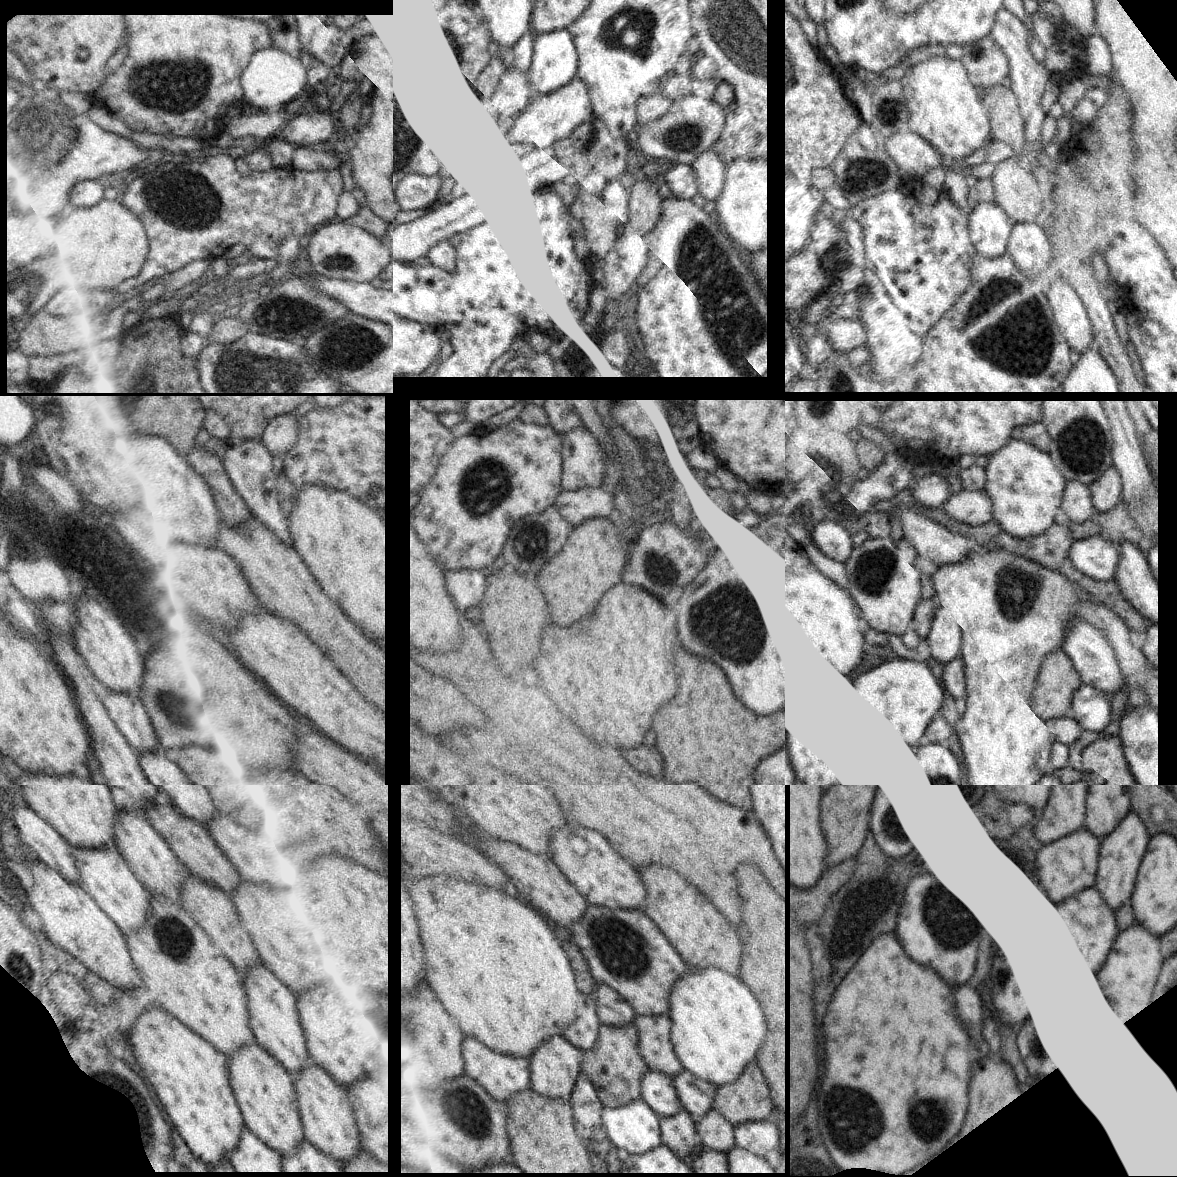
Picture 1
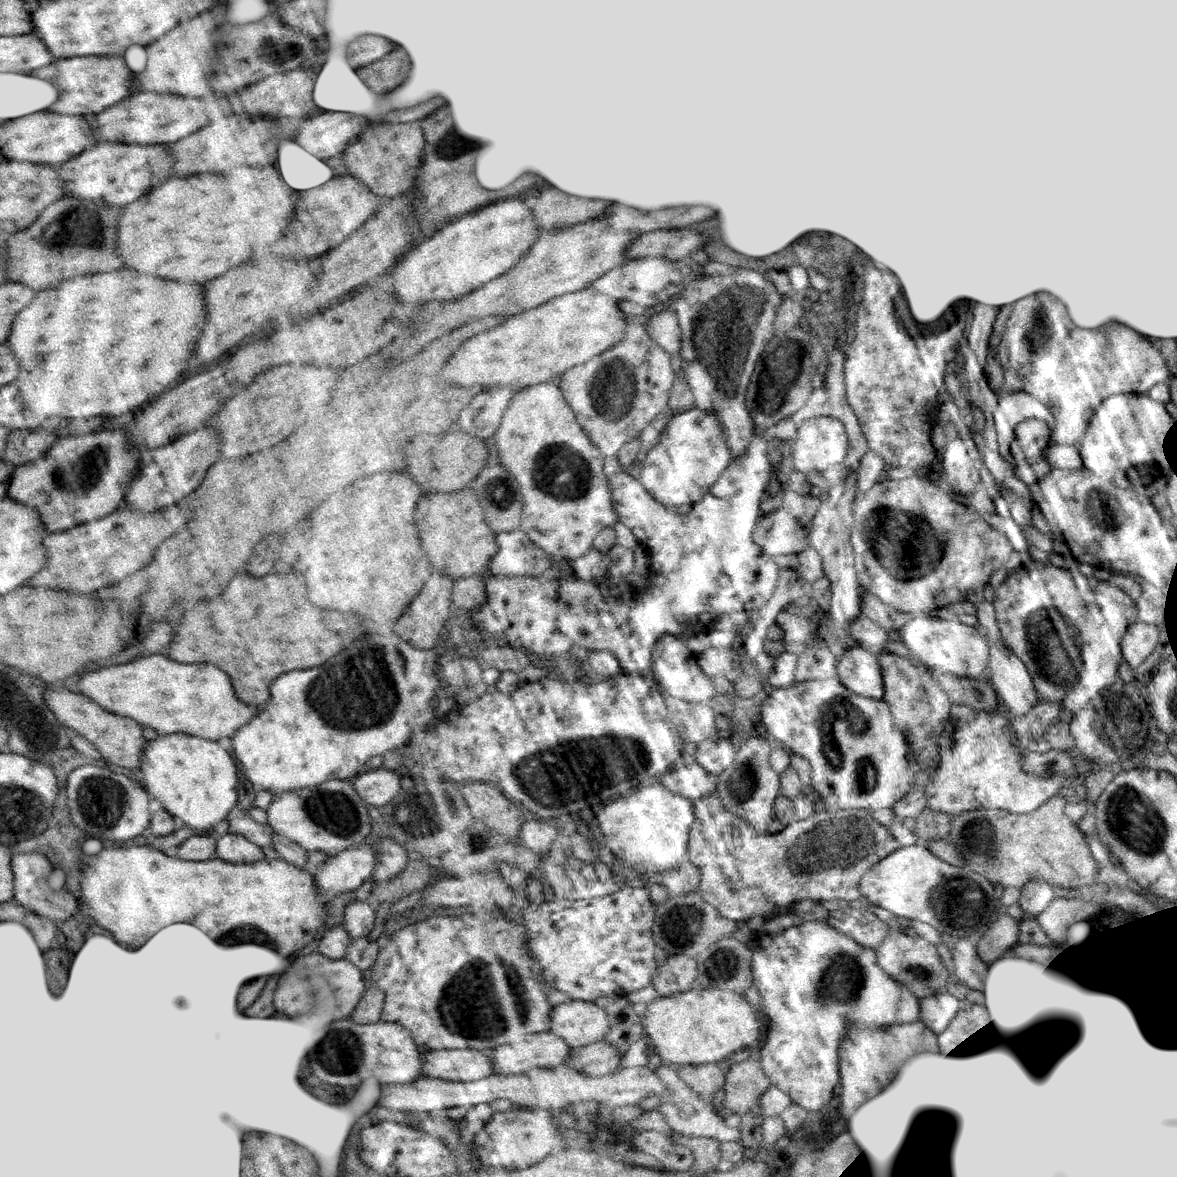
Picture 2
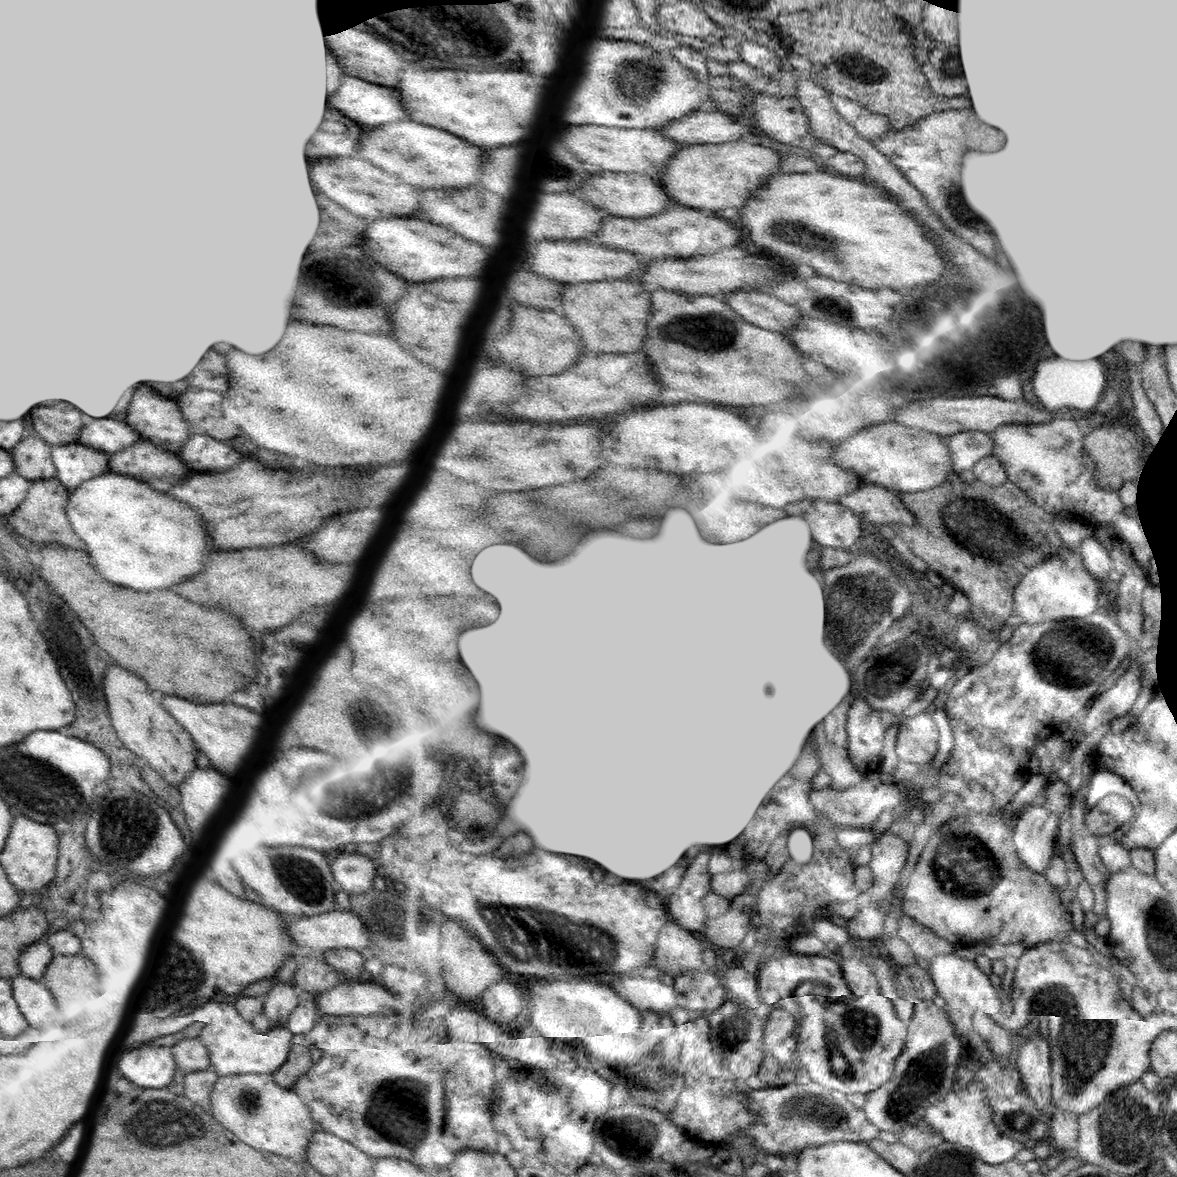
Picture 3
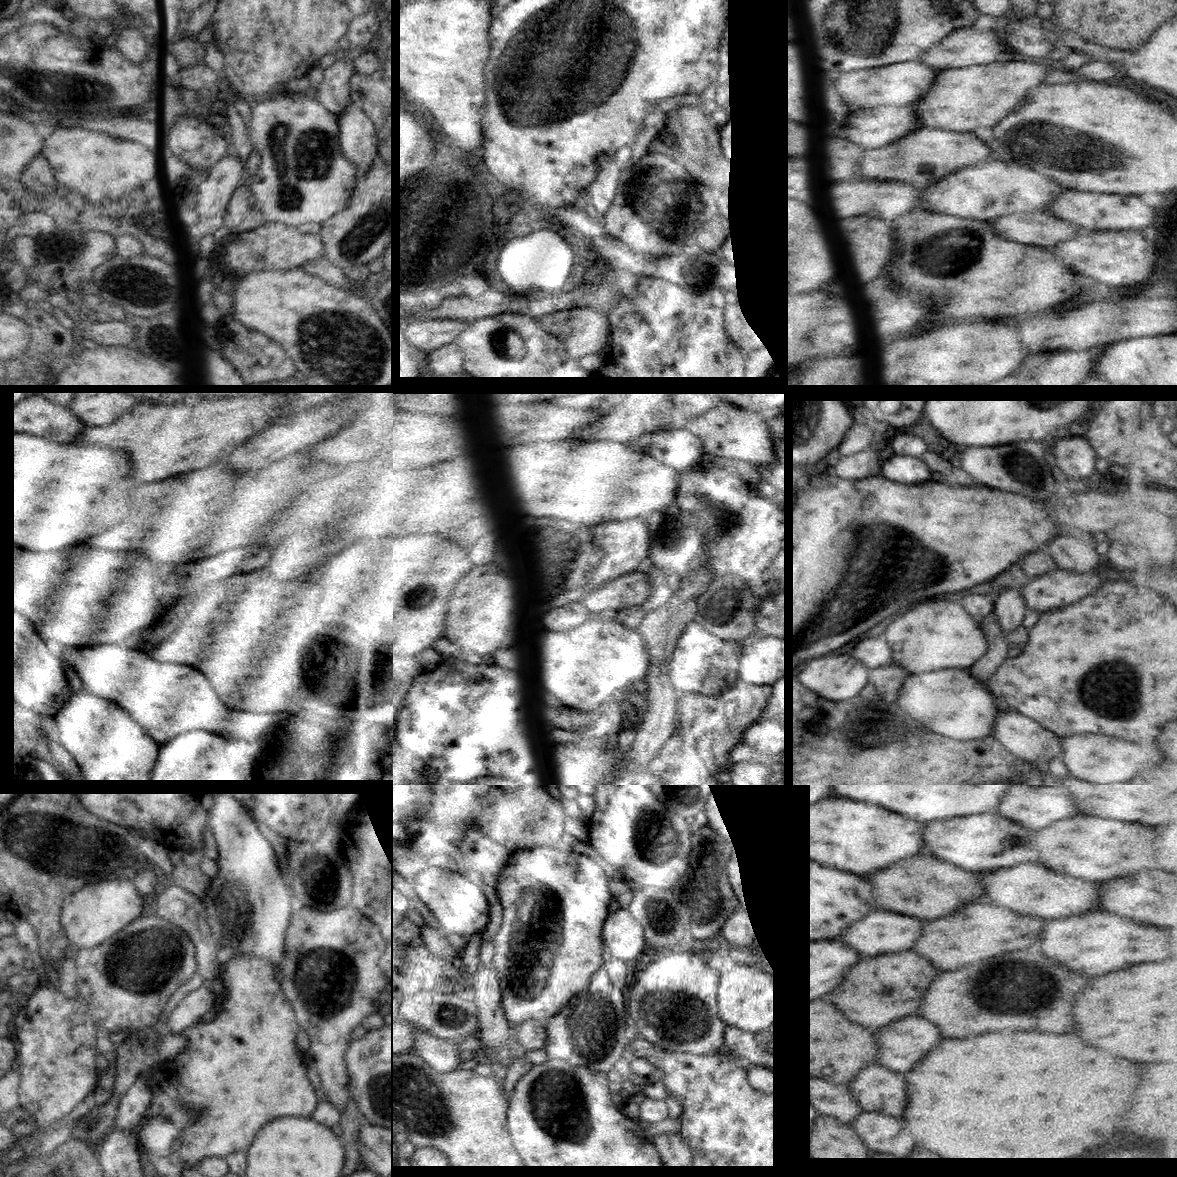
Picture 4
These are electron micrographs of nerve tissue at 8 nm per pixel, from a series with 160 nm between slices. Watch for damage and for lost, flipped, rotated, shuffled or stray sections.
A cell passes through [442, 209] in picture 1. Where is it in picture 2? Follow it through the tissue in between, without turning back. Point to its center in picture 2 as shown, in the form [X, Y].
[819, 661]

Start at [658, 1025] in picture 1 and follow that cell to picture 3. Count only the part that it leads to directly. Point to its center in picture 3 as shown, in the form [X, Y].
[146, 462]

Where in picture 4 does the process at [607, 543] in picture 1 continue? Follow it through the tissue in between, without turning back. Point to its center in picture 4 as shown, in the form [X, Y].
[487, 608]

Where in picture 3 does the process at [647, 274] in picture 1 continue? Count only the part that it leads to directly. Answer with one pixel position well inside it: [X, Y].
[678, 949]

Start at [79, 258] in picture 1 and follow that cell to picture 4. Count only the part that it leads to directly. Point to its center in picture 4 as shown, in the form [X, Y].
[93, 916]

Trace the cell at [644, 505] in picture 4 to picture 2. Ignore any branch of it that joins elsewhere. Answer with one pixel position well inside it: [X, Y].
[567, 331]

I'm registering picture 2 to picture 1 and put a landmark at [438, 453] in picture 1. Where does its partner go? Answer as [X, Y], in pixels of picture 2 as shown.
[601, 431]

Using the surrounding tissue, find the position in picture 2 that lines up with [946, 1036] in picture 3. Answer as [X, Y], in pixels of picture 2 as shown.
[929, 718]

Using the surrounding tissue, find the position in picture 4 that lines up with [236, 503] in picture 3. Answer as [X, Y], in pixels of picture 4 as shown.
[115, 450]

